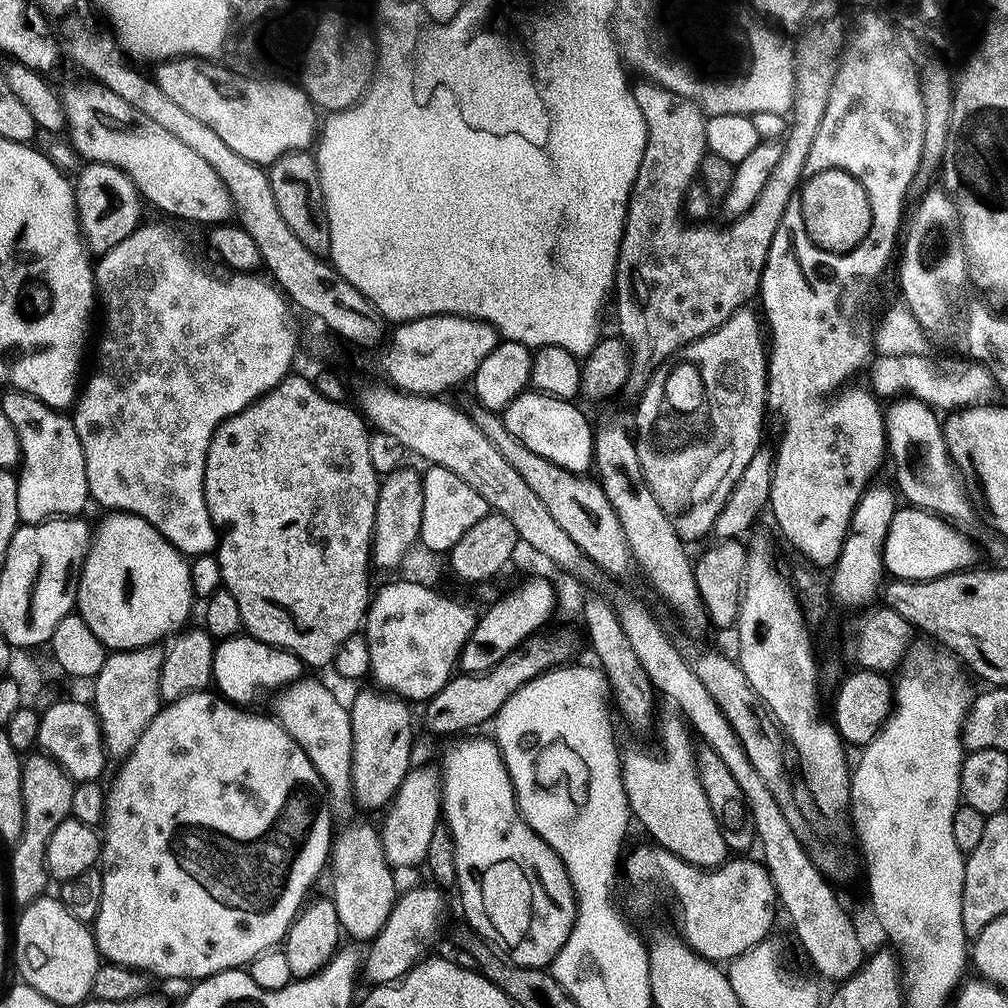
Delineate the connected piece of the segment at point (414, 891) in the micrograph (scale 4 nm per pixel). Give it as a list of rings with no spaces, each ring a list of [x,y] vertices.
[[[436,886],[430,888],[412,888],[409,892],[401,891],[396,897],[396,904],[386,918],[379,934],[367,945],[368,953],[362,956],[362,980],[368,986],[394,984],[415,968],[429,955],[440,936],[440,927],[444,924],[445,893]]]

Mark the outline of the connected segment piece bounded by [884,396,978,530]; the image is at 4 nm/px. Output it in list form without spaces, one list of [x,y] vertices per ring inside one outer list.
[[[899,397],[893,401],[894,406],[890,407],[889,409],[886,408],[884,412],[885,422],[885,443],[886,443],[886,452],[890,459],[890,464],[892,460],[892,464],[896,467],[896,484],[895,487],[898,489],[899,495],[901,497],[904,496],[909,505],[913,508],[923,508],[926,512],[932,512],[936,516],[941,516],[944,520],[947,520],[949,524],[955,524],[957,528],[964,530],[967,529],[969,526],[968,523],[971,522],[975,516],[978,516],[977,509],[974,507],[973,501],[970,499],[970,494],[966,489],[966,485],[962,479],[961,473],[958,471],[955,464],[952,463],[952,457],[948,455],[948,448],[945,445],[945,438],[944,438],[944,431],[943,425],[937,411],[929,407],[928,404],[921,402],[920,399],[914,399],[912,397]]]

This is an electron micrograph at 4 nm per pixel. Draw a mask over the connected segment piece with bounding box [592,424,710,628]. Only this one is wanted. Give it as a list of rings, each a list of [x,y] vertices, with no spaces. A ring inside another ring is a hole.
[[[620,424],[597,427],[592,442],[592,459],[595,479],[600,481],[606,498],[610,498],[610,506],[614,506],[618,522],[622,522],[622,534],[626,534],[635,567],[644,571],[649,586],[676,611],[682,627],[709,627],[708,611],[698,594],[693,557],[688,557],[685,541],[681,540],[671,518],[663,512],[650,486],[644,481],[633,433],[629,429],[627,432]]]

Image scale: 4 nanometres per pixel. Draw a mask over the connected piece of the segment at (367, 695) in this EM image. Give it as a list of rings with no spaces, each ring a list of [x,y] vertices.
[[[371,690],[372,692],[360,692],[353,698],[352,704],[350,700],[350,711],[352,713],[352,799],[355,807],[360,808],[380,808],[383,809],[385,805],[392,800],[396,795],[397,790],[402,786],[403,779],[410,769],[410,762],[408,759],[412,756],[412,712],[410,709],[409,701],[391,695],[383,690]]]

